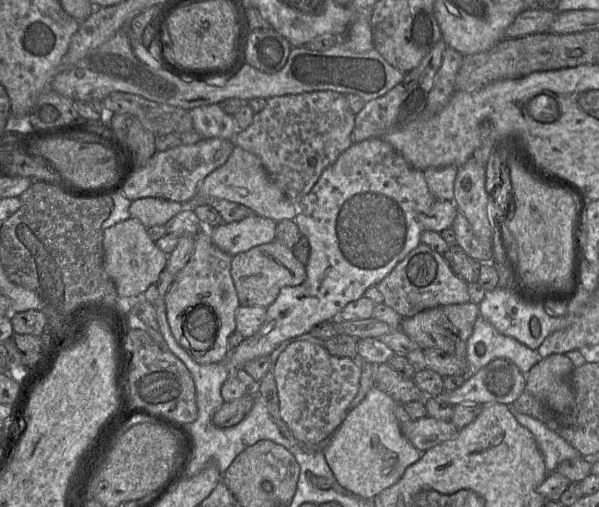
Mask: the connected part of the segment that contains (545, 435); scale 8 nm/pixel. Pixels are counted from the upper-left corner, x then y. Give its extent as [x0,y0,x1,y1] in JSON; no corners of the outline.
[512,409,583,473]

